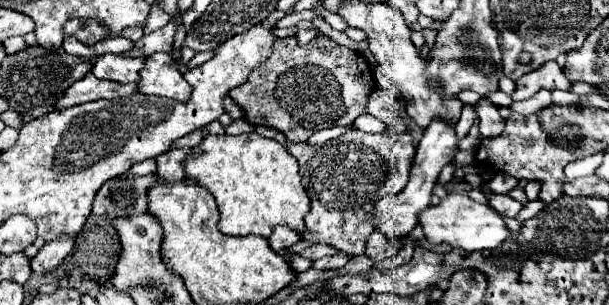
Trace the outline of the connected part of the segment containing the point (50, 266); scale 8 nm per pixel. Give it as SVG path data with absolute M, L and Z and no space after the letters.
M69 239L45 243L41 247L41 251L31 259L31 269L35 273L49 273L49 271L53 271L65 259L65 255L71 251L71 247L73 247L73 241L69 241Z

